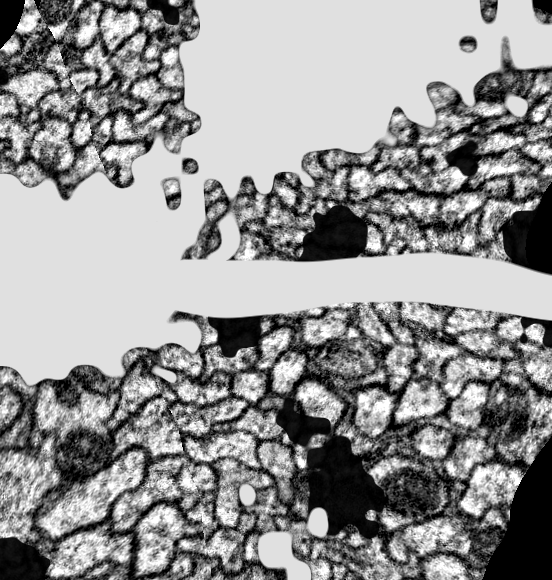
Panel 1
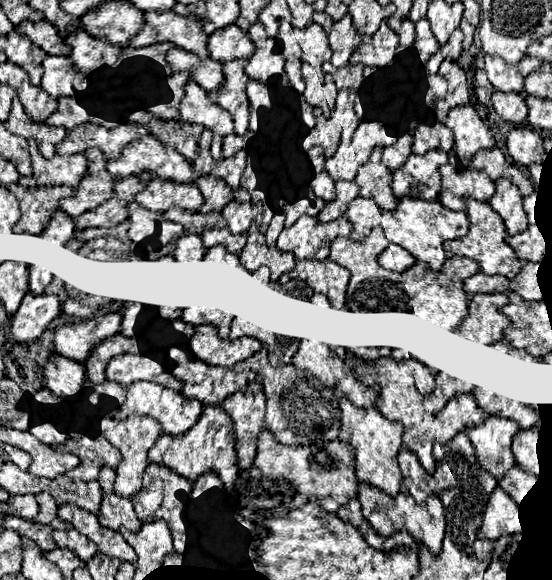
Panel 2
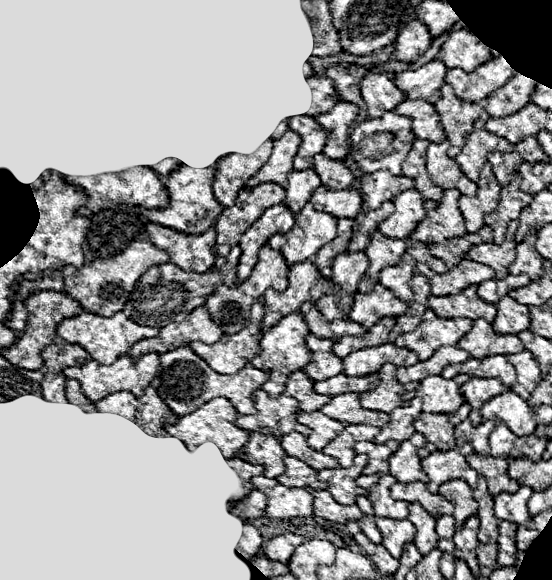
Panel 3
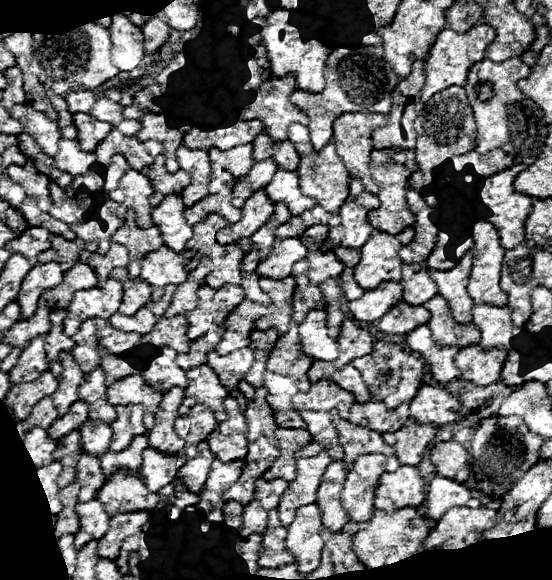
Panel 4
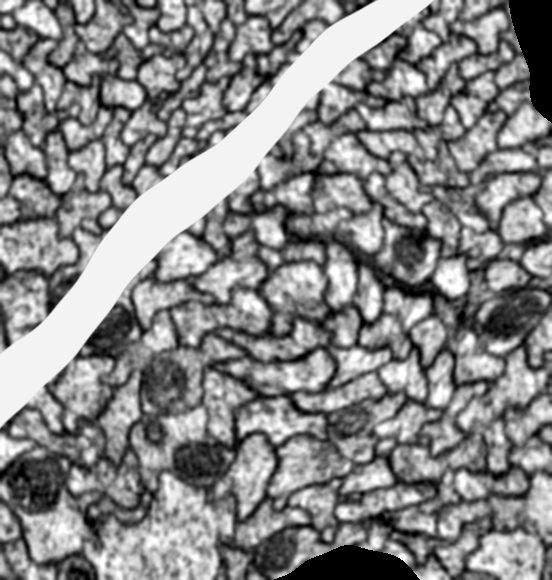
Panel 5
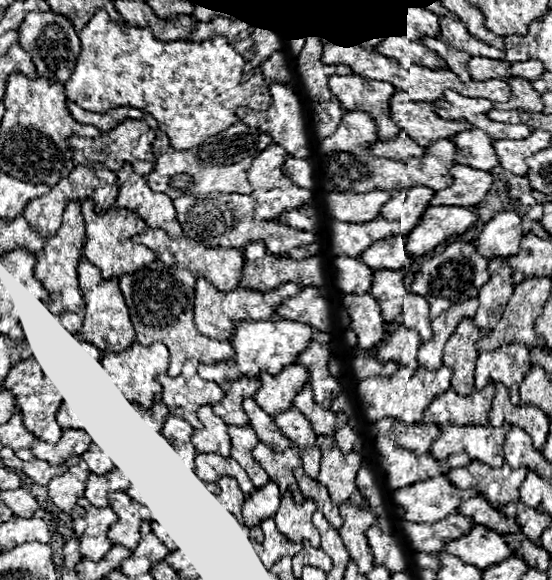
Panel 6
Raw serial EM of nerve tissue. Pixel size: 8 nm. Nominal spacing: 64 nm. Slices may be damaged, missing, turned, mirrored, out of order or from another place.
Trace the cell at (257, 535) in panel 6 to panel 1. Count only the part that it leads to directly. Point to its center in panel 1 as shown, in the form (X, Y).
(173, 72)

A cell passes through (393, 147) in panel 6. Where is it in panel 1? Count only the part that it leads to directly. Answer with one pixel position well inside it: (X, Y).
(265, 505)

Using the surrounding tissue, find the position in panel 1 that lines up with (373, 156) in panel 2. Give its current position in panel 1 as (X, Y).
(114, 174)

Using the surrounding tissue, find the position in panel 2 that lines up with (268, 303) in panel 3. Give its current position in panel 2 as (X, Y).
(276, 271)

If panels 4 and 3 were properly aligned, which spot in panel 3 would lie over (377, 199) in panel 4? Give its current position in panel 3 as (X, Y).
(268, 291)

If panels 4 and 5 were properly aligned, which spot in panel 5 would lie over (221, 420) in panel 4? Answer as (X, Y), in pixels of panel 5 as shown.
(385, 80)

